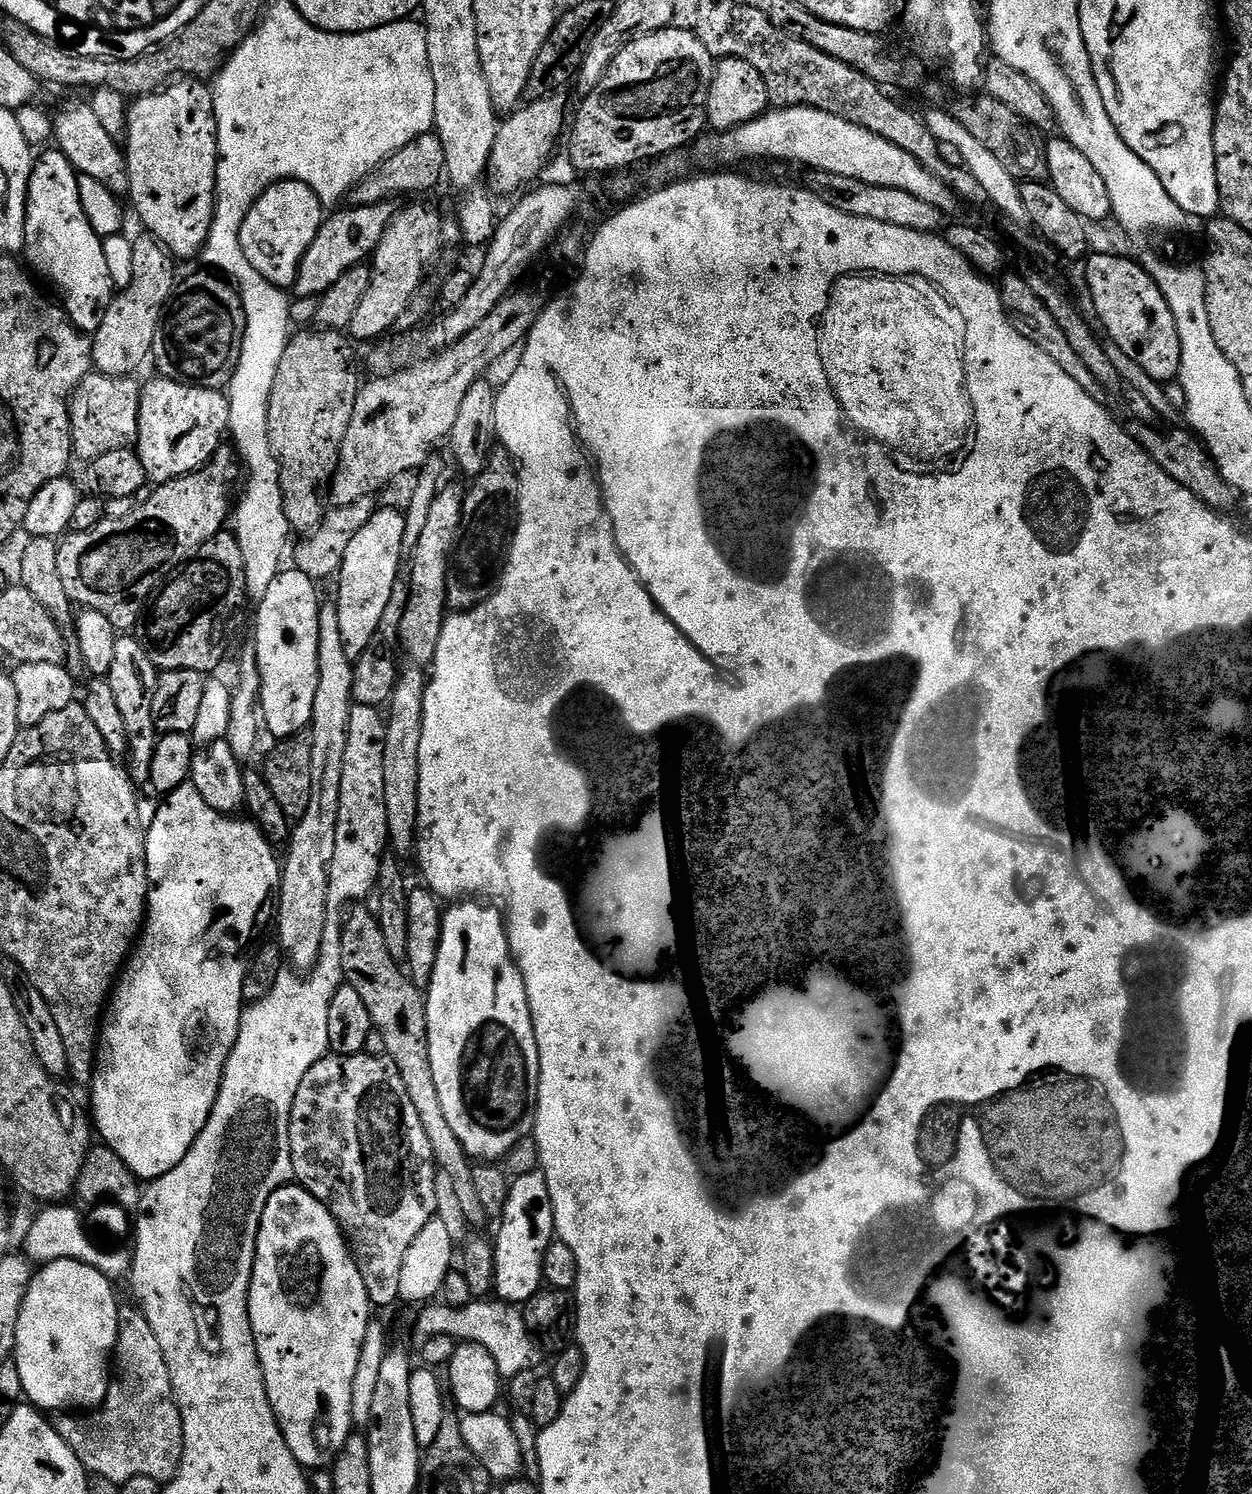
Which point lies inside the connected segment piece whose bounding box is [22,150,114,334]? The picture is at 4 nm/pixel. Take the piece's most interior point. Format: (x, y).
(59, 241)

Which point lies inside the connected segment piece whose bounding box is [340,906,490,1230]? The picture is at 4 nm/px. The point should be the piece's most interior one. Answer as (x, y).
(398, 1009)

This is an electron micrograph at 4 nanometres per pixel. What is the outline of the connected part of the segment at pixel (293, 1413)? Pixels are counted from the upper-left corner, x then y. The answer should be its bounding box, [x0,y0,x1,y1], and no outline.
[248,1186,374,1470]

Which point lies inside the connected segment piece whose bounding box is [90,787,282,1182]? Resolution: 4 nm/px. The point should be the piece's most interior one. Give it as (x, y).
(173, 1016)

